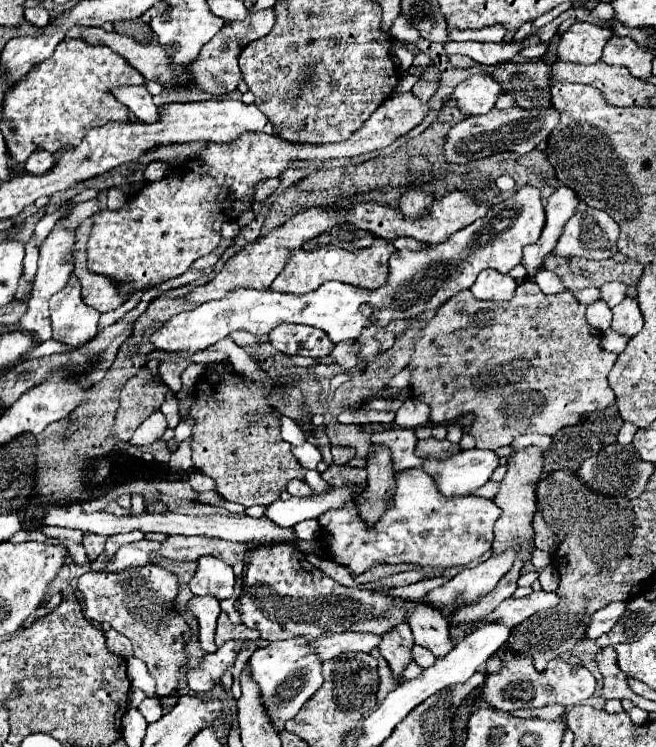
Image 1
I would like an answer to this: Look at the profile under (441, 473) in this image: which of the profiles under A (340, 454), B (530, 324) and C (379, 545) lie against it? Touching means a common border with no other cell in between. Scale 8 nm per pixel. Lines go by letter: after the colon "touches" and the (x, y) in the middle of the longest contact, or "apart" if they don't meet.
A: apart
B: touches (485, 449)
C: touches (438, 489)

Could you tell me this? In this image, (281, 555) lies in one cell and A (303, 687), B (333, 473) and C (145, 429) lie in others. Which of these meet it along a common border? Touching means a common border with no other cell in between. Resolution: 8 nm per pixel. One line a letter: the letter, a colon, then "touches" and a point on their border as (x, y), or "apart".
A: touches (291, 638)
B: apart
C: apart

